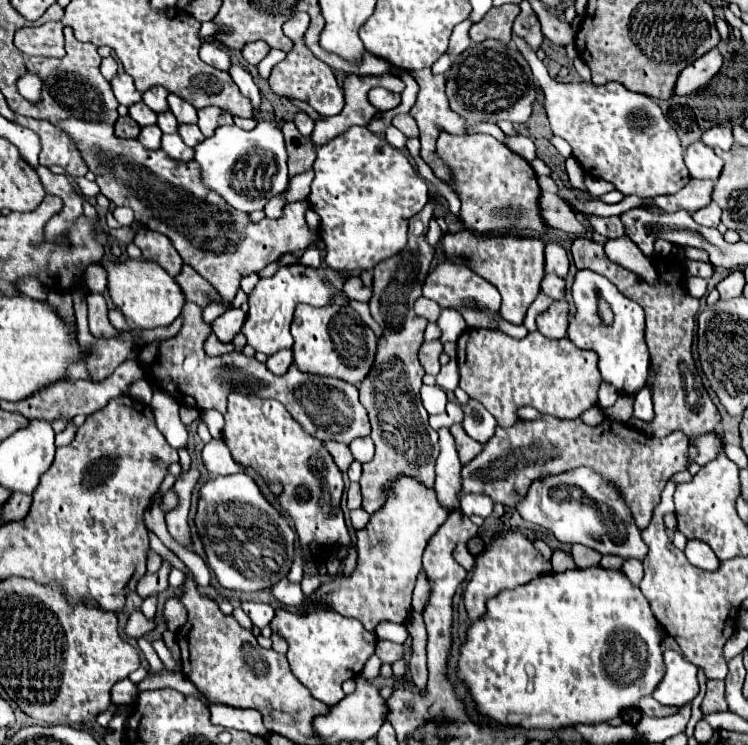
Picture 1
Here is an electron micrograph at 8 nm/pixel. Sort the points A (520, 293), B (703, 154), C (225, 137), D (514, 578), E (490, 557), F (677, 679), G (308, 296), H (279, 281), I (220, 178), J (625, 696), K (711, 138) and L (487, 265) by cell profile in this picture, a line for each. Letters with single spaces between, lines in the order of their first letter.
A L
B
C I
D E
F
G H
J
K

